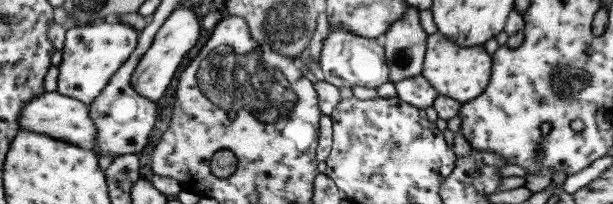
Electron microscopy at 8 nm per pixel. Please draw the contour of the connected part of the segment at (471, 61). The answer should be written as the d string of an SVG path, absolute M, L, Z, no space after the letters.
M435 32L426 35L426 50L421 75L437 94L450 97L459 103L468 102L481 94L490 76L491 59L483 45L461 47L449 41L443 34Z

